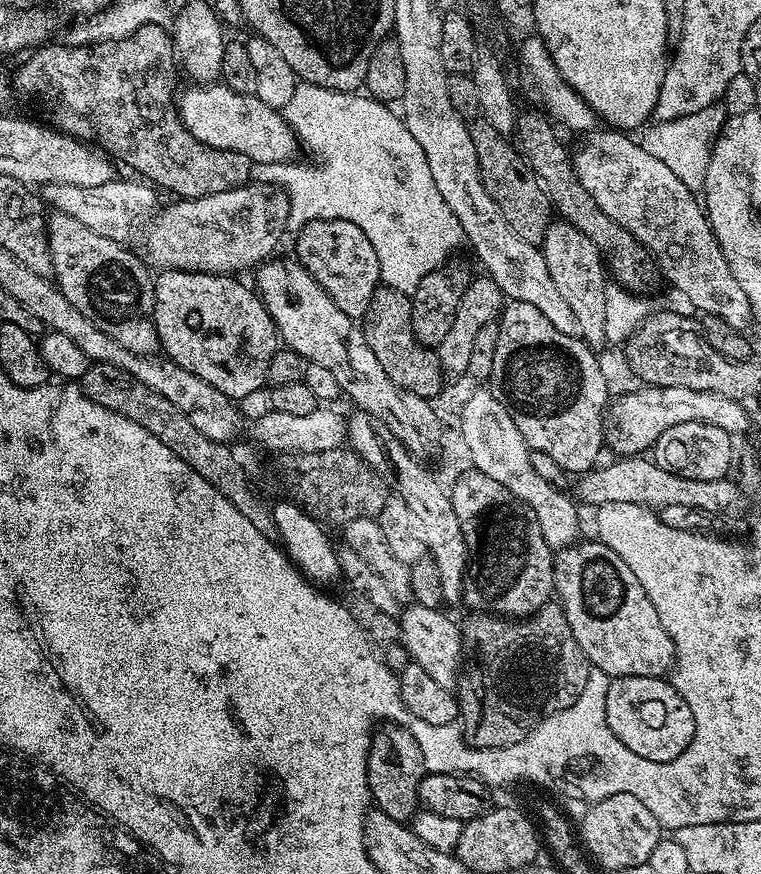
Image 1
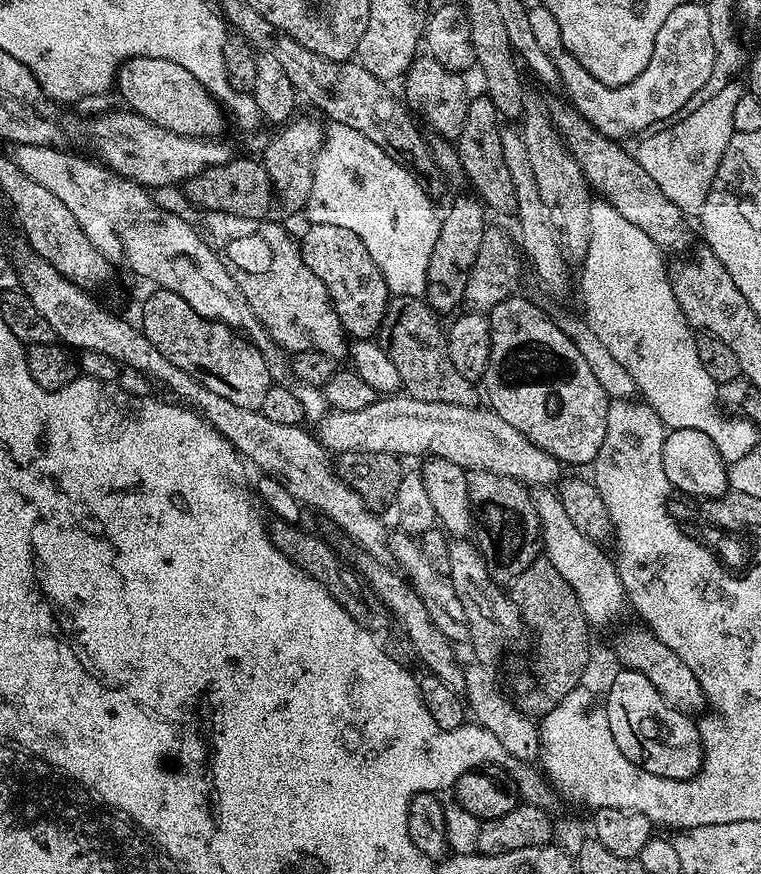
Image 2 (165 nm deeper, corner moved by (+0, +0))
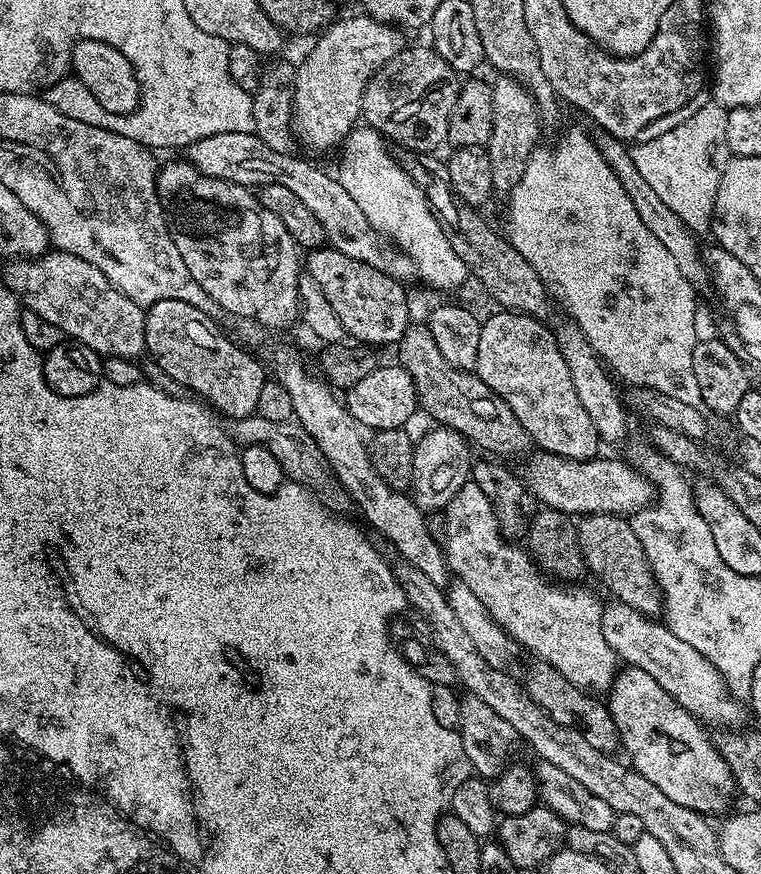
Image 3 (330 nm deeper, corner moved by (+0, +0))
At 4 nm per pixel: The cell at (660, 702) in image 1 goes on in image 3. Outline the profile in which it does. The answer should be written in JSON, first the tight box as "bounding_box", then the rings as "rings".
{"bounding_box":[606,667,737,814],"rings":[[[621,667],[606,693],[606,703],[620,735],[620,748],[629,756],[627,759],[631,767],[642,774],[642,778],[650,778],[650,782],[654,782],[654,786],[658,786],[658,790],[662,790],[666,798],[678,802],[678,806],[686,806],[701,814],[729,811],[728,803],[732,800],[732,792],[734,796],[737,791],[737,786],[730,774],[730,766],[726,766],[726,758],[718,754],[713,737],[704,733],[705,725],[691,716],[678,702],[674,702],[674,698],[666,694],[666,690],[662,690],[662,686],[658,686],[658,682],[650,678],[650,674],[646,674],[646,670]]]}

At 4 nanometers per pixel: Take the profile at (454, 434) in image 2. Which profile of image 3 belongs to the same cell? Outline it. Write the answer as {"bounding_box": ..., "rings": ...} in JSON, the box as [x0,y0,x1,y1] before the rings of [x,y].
{"bounding_box":[522,450,654,518],"rings":[[[543,450],[533,454],[522,471],[522,479],[543,507],[564,512],[573,518],[583,518],[591,512],[628,518],[633,512],[641,512],[654,499],[653,484],[627,459],[571,460]]]}

